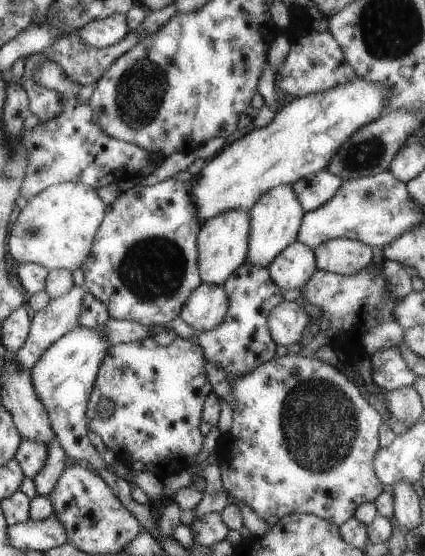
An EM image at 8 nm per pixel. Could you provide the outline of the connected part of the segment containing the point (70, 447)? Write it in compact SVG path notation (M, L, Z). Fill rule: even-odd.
M77 326L51 343L51 346L48 346L47 350L39 355L37 362L28 370L29 376L31 376L35 396L43 404L43 408L49 416L54 436L59 441L59 446L63 448L65 454L71 460L81 460L81 462L91 464L91 468L97 472L97 476L100 476L101 480L109 485L113 494L117 496L117 500L125 506L125 510L129 510L140 526L146 529L151 537L157 539L157 524L153 519L149 504L140 505L135 503L131 499L133 485L125 479L107 472L105 461L100 455L100 446L90 435L87 420L85 420L87 399L95 376L97 376L97 368L101 364L101 358L105 354L105 350L109 347L109 344L105 344L105 338L101 336L99 330Z

